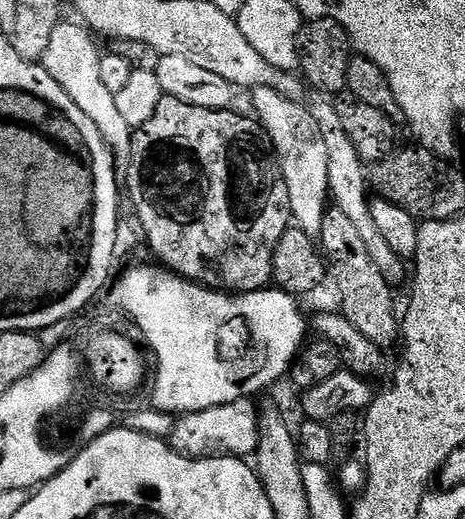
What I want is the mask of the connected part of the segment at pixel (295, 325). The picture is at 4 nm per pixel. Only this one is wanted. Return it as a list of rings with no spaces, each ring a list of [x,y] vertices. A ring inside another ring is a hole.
[[[139,265],[136,269],[129,270],[119,282],[116,280],[109,289],[113,299],[117,299],[126,309],[131,309],[135,317],[139,317],[139,325],[147,329],[147,337],[155,341],[155,349],[159,349],[159,357],[163,357],[163,377],[153,379],[153,405],[156,410],[182,415],[205,411],[209,407],[221,407],[244,396],[243,385],[250,381],[255,381],[259,389],[267,389],[274,381],[290,374],[295,358],[305,344],[307,329],[309,333],[308,318],[307,321],[303,318],[303,313],[299,310],[300,302],[292,294],[285,293],[278,287],[268,287],[258,289],[255,293],[232,295],[226,291],[196,285],[166,268],[158,268]]]

